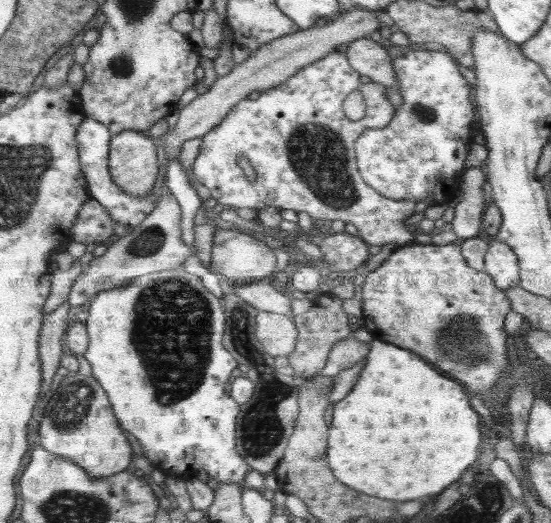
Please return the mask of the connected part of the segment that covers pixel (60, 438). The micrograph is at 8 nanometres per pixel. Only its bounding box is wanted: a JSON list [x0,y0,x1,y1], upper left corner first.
[39,372,131,480]

